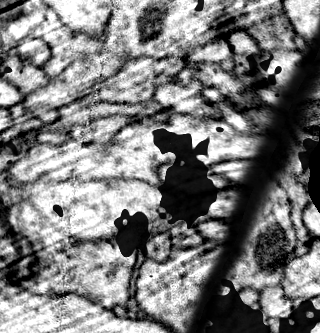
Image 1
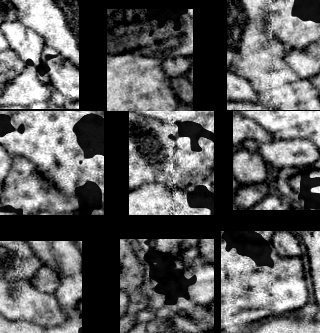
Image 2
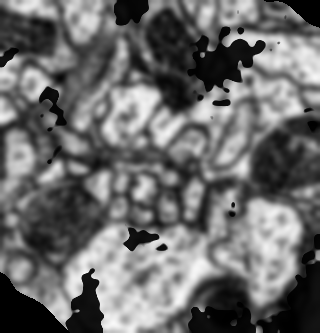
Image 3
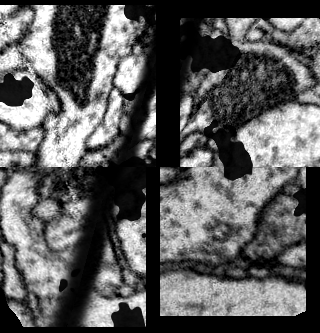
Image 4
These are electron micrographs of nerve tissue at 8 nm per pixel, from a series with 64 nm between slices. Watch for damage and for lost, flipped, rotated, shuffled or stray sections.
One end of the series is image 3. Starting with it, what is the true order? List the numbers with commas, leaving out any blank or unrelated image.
3, 4, 2, 1

